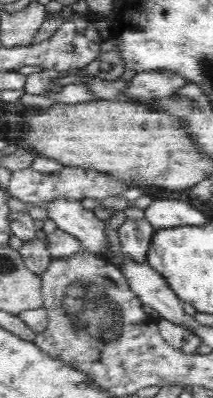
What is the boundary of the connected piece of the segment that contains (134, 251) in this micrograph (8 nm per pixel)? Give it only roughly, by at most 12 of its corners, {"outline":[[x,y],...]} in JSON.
{"outline":[[129,218],[117,226],[123,253],[146,260],[154,226]]}

